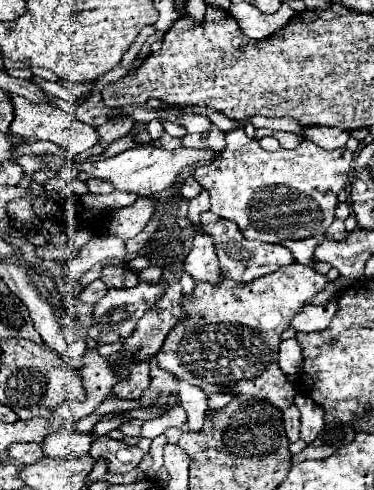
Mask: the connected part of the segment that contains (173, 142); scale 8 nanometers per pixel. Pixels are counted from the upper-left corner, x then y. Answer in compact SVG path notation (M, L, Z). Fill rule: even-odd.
M163 134L159 140L151 140L149 146L157 146L157 148L165 148L165 150L175 150L181 146L181 138L173 138L169 134Z

